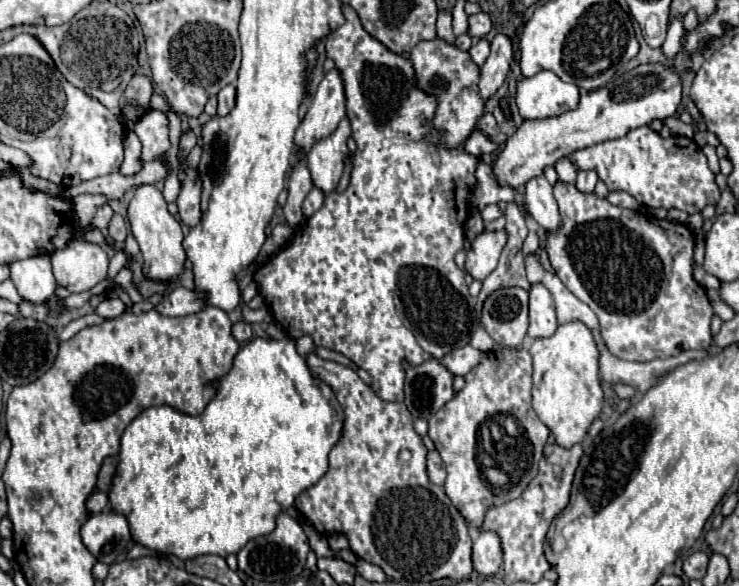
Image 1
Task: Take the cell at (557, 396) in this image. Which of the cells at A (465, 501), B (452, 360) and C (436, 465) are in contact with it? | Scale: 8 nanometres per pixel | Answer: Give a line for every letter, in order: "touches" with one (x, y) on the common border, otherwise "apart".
A: touches (531, 394)
B: apart
C: apart

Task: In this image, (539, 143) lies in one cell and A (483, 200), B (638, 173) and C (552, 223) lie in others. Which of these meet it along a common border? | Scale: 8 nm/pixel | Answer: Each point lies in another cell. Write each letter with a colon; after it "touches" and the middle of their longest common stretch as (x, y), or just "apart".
A: touches (498, 181)
B: touches (608, 139)
C: touches (533, 178)

